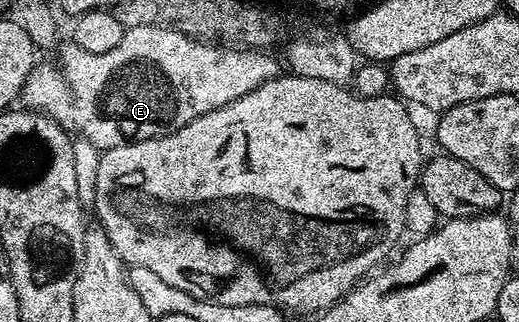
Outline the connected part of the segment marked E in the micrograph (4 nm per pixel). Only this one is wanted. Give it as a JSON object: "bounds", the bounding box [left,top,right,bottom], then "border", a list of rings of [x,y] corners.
{"bounds":[19,24,282,151],"border":[[[167,24],[125,28],[121,42],[105,54],[91,54],[73,43],[67,45],[60,53],[60,65],[51,65],[48,61],[33,64],[19,100],[23,108],[53,117],[69,135],[89,140],[99,151],[129,141],[170,135],[186,127],[186,123],[218,107],[226,107],[226,103],[242,99],[242,95],[275,80],[282,73],[271,52],[198,41]]]}

